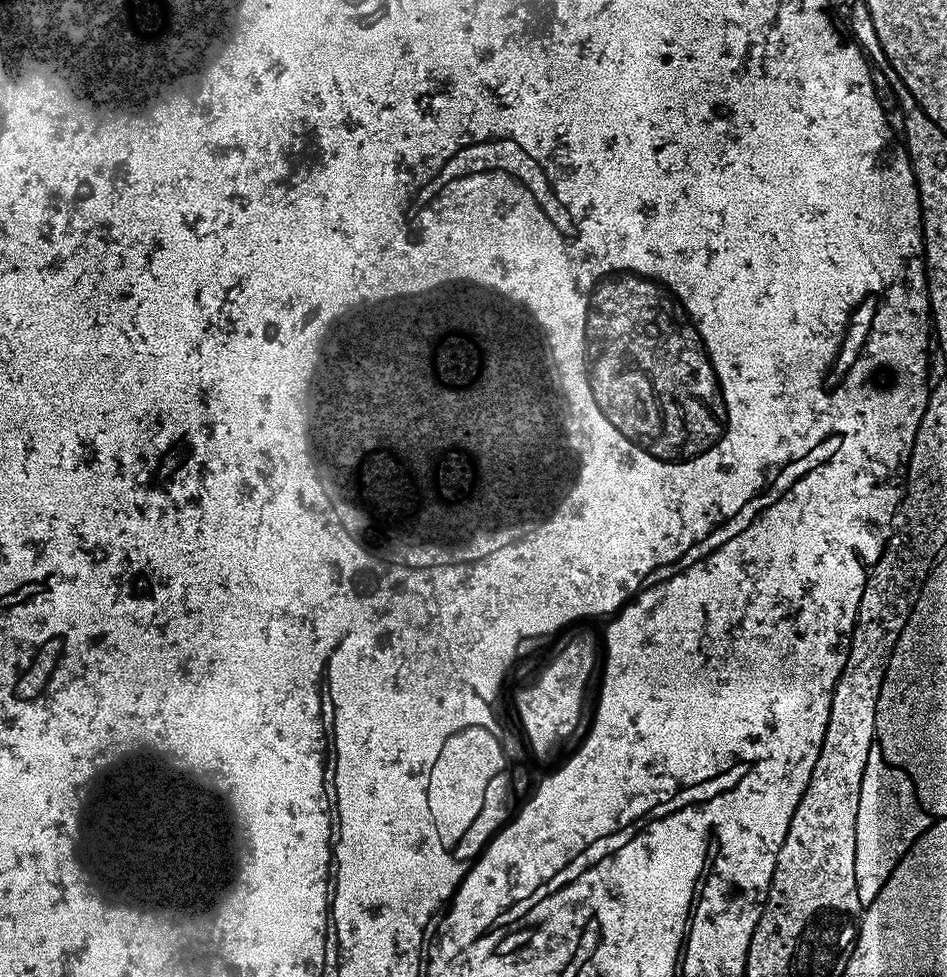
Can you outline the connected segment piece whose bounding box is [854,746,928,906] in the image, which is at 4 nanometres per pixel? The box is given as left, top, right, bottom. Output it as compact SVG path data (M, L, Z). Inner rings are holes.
M873 746L868 755L866 770L862 774L862 790L858 794L858 818L854 834L854 878L861 905L867 906L878 898L882 886L886 886L886 878L894 874L898 862L912 849L914 842L926 834L924 812L916 808L916 800L912 800L912 784L908 784L908 776L901 768L886 762L879 746Z

